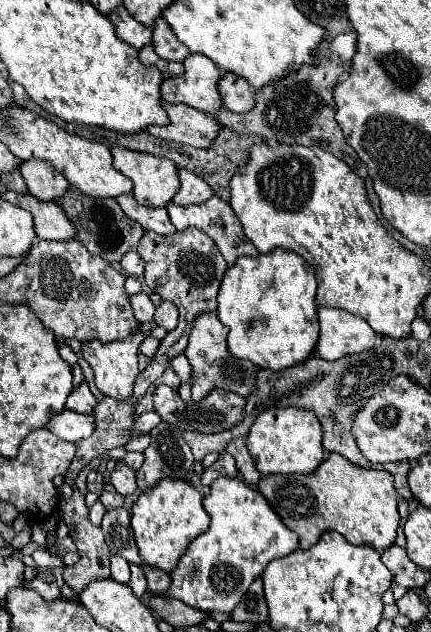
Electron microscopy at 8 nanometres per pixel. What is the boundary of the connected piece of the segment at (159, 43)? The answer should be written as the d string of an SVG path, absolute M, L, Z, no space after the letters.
M162 17L156 19L156 27L152 31L154 31L154 43L152 45L154 45L156 53L162 59L180 61L182 63L190 55L190 49L176 39L176 35L170 29L170 25Z

